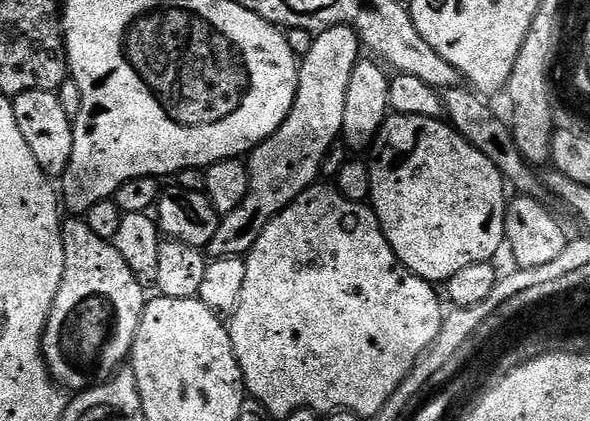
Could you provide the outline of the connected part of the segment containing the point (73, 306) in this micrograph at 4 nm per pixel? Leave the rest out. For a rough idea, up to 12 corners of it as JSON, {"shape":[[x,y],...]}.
{"shape":[[86,219],[62,221],[65,274],[43,331],[56,384],[128,363],[145,285]]}

